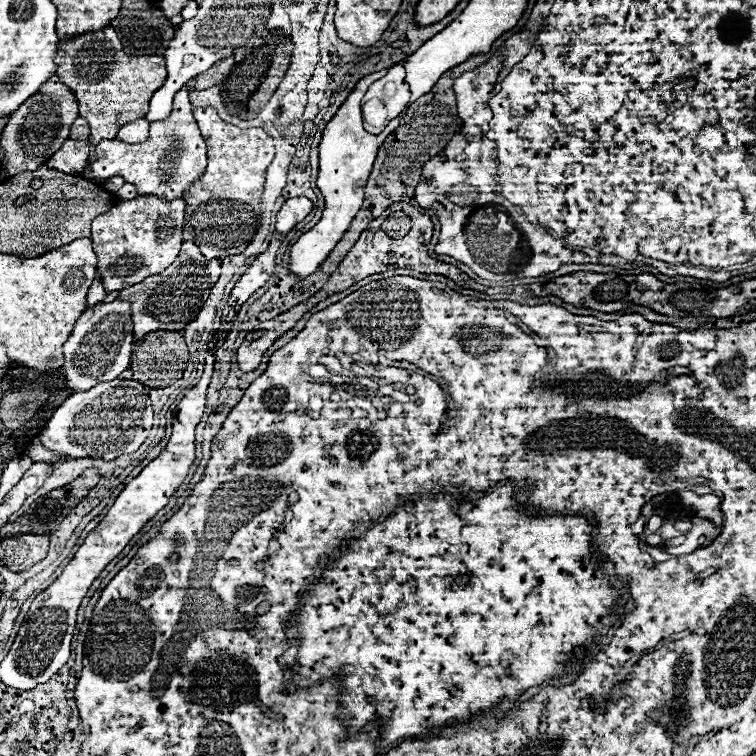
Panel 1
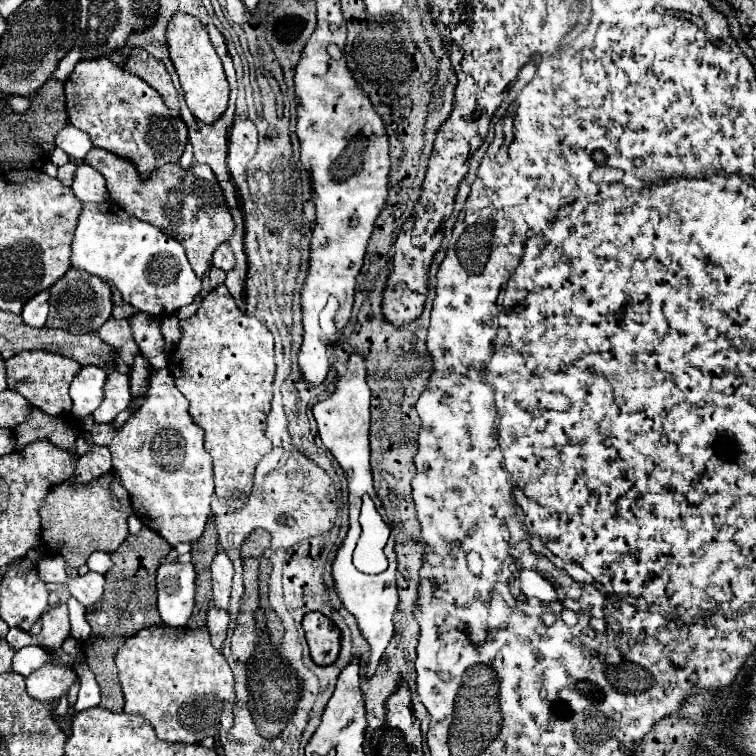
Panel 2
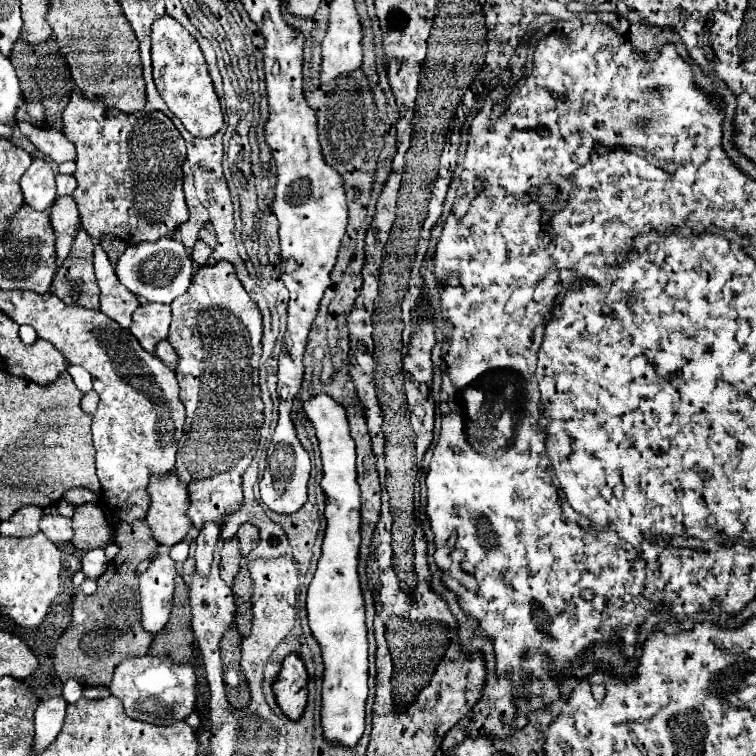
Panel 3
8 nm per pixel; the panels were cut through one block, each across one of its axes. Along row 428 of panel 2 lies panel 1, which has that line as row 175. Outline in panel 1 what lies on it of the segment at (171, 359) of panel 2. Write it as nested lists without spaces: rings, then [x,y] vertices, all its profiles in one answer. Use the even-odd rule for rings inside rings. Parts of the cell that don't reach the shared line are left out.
[[[212,106],[194,108],[196,124],[208,146],[208,166],[200,180],[192,184],[192,188],[184,194],[186,200],[186,220],[184,220],[184,240],[192,240],[206,258],[226,258],[230,254],[240,254],[254,240],[260,228],[260,194],[264,190],[266,168],[274,158],[274,142],[262,128],[242,130],[238,126],[226,124],[220,120]]]

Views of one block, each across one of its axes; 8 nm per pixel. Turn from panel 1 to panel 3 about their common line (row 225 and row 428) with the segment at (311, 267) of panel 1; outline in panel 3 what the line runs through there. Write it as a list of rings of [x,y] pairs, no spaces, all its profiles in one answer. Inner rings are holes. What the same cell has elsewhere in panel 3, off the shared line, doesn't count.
[[[316,394],[304,402],[306,416],[316,428],[320,458],[324,466],[322,490],[326,494],[326,534],[322,558],[308,586],[306,610],[308,626],[322,646],[324,682],[322,682],[322,728],[326,740],[356,746],[364,732],[364,706],[368,698],[368,638],[366,608],[358,576],[360,552],[360,486],[356,482],[356,446],[350,436],[346,408],[328,394]]]

